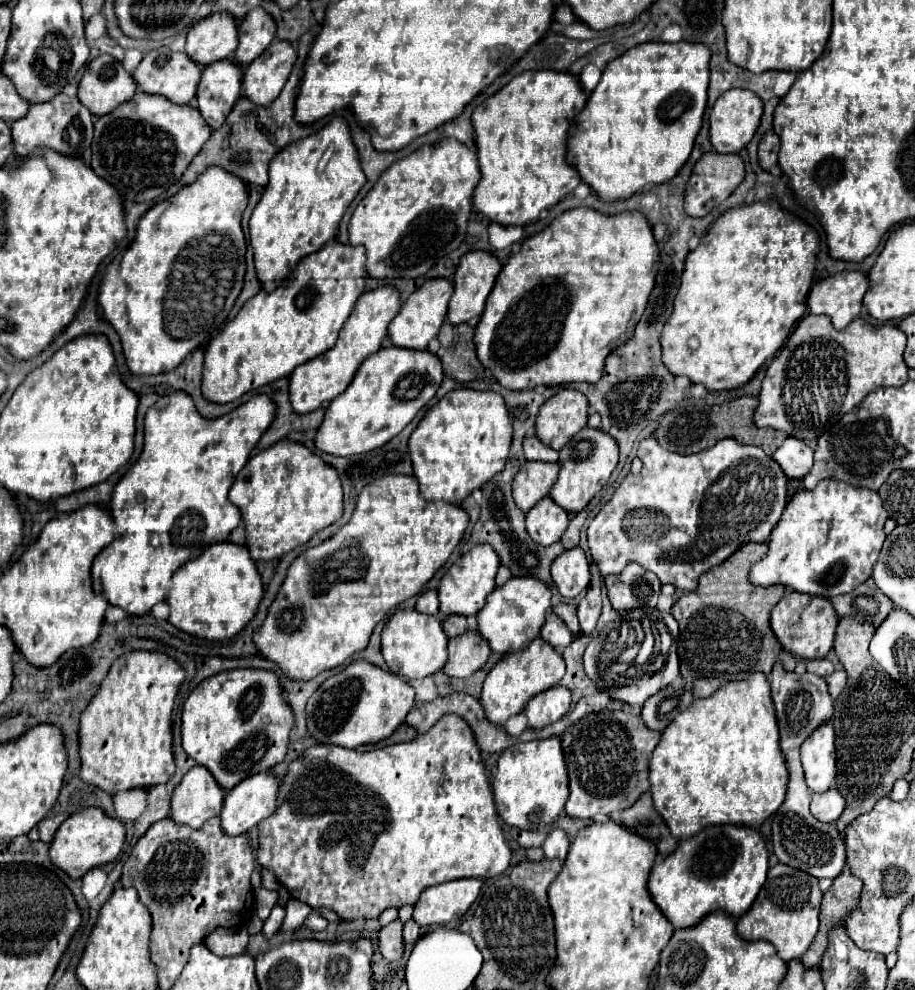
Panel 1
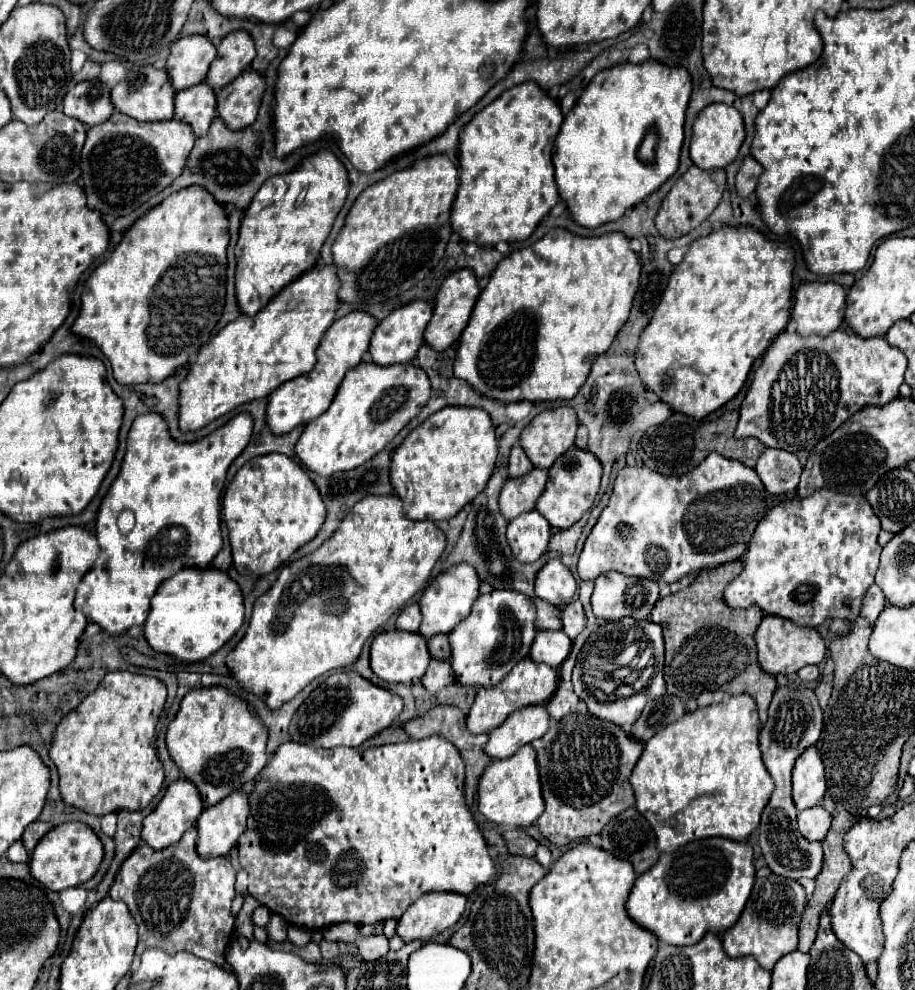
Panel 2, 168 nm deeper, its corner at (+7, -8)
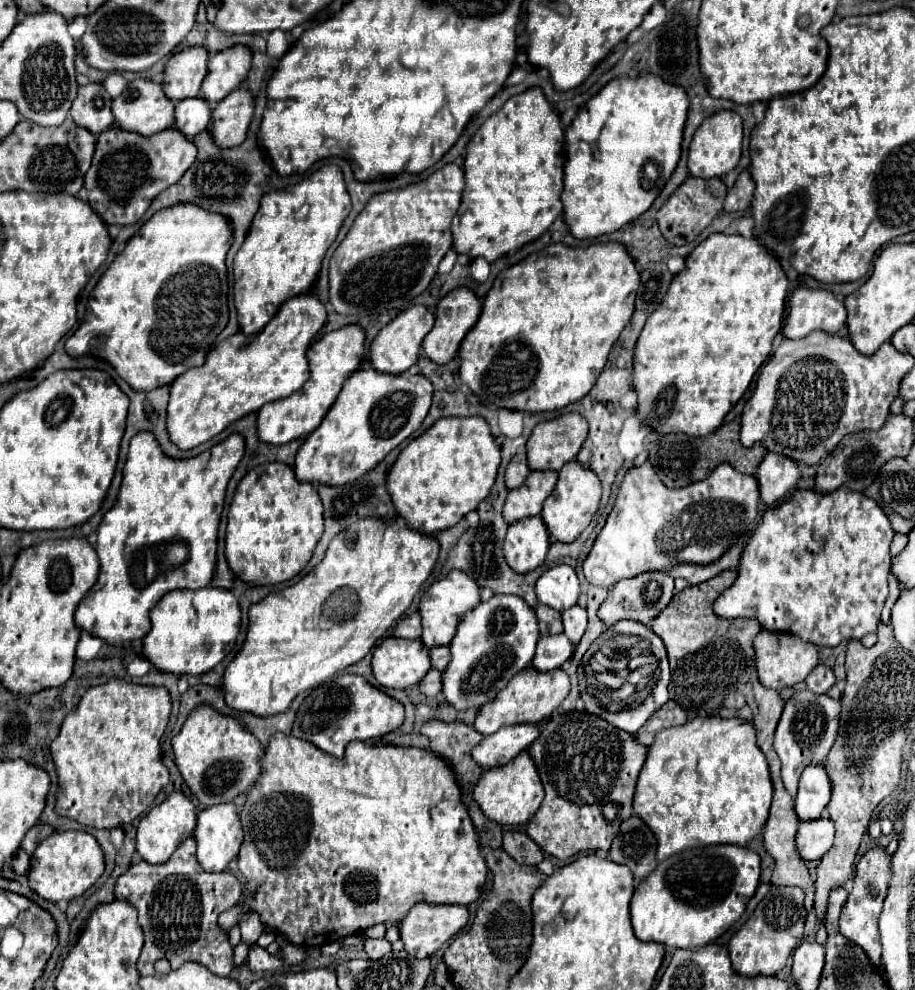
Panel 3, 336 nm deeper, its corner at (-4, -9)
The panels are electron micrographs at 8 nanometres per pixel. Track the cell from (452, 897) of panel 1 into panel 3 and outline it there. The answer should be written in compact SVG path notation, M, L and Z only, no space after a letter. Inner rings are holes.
M419 902L415 904L407 918L401 922L401 940L405 944L405 950L415 958L425 958L435 954L449 938L453 938L461 928L465 928L469 922L469 910L461 904L427 904Z

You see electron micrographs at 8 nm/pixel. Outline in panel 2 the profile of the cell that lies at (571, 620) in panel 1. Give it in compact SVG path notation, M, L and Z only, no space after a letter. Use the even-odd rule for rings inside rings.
M534 599L534 607L536 607L536 629L544 631L544 629L562 629L560 627L560 615L562 611L554 605L548 605L542 599Z

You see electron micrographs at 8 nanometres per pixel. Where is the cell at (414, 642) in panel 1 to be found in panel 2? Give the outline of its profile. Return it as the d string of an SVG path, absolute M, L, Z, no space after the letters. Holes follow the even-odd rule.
M394 629L376 635L370 645L370 669L386 683L406 683L406 685L418 683L428 667L428 661L430 661L430 653L426 647L426 639L420 637L420 633Z

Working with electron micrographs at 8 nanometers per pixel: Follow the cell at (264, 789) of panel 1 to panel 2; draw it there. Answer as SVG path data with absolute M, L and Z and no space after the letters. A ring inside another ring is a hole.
M234 791L224 801L202 809L196 821L198 855L204 859L228 855L246 829L248 813L250 803L244 791Z

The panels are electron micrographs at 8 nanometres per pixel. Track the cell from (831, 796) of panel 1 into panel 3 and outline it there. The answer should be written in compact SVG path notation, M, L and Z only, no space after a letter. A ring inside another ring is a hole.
M817 818L799 824L797 830L797 850L803 860L821 860L833 846L835 838L835 824L831 818Z

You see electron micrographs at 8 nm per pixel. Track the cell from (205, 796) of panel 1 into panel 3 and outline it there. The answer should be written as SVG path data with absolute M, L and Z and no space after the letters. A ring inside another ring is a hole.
M173 792L163 804L155 806L137 826L137 854L151 862L161 864L167 862L167 858L175 852L175 848L187 840L197 826L197 806L193 800L183 792Z

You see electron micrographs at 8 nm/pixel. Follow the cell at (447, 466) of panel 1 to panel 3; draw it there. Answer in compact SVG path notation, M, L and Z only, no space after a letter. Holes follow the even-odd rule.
M483 416L441 418L401 450L389 470L387 490L391 490L397 514L403 516L413 530L435 534L455 526L489 496L499 464L501 448Z

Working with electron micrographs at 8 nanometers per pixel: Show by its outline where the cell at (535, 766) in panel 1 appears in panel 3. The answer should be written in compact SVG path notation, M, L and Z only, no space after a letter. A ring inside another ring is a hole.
M519 752L509 764L499 768L489 768L481 774L479 782L473 788L473 798L481 806L483 814L499 824L507 826L523 826L531 820L531 816L541 808L543 804L543 786L535 768L535 762L525 752Z

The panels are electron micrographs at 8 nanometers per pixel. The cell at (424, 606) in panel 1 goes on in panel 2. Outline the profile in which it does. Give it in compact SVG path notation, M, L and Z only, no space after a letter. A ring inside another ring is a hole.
M408 603L402 613L398 615L396 619L396 629L400 631L410 631L410 633L416 633L418 627L420 627L420 607L418 603Z

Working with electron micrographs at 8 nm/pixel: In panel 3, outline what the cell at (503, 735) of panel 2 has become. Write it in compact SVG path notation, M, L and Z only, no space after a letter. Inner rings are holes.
M513 724L499 728L495 734L485 736L471 756L481 768L495 768L511 762L519 752L527 750L541 736L537 724Z

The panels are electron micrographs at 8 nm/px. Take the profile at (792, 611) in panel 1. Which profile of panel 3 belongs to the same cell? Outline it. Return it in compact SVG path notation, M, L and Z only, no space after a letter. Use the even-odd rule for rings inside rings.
M761 630L761 634L753 642L755 646L755 656L757 656L757 674L763 686L781 690L785 686L795 686L797 682L803 682L807 674L819 664L821 652L819 646L805 642L797 638L795 634L783 634L783 632L771 632L771 630Z

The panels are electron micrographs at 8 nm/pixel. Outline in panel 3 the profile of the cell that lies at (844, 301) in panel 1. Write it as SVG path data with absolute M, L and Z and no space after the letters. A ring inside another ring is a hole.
M799 288L791 294L783 334L787 338L803 338L813 330L837 334L845 324L847 308L831 290Z

